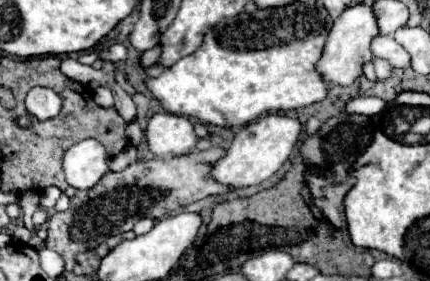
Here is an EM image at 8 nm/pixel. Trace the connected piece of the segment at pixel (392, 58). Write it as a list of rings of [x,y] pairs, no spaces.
[[[375,36],[371,40],[371,52],[375,58],[387,60],[395,68],[405,68],[409,66],[409,54],[395,42],[393,36]]]

